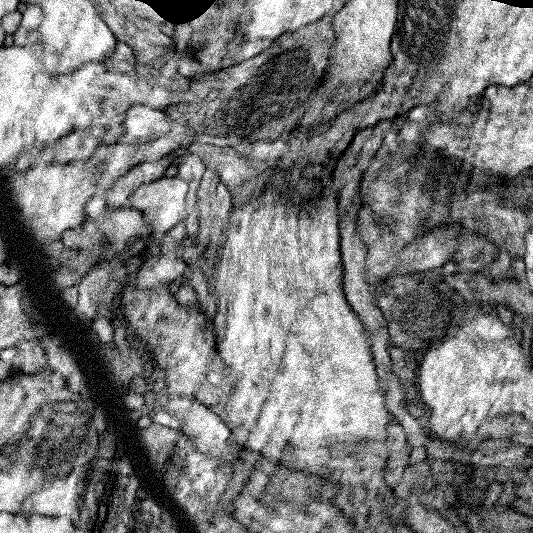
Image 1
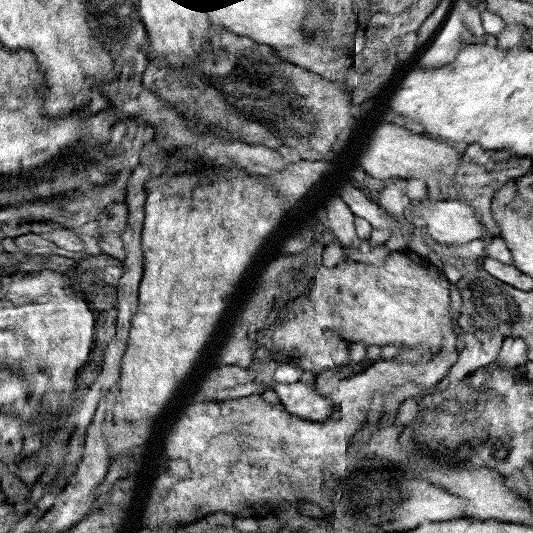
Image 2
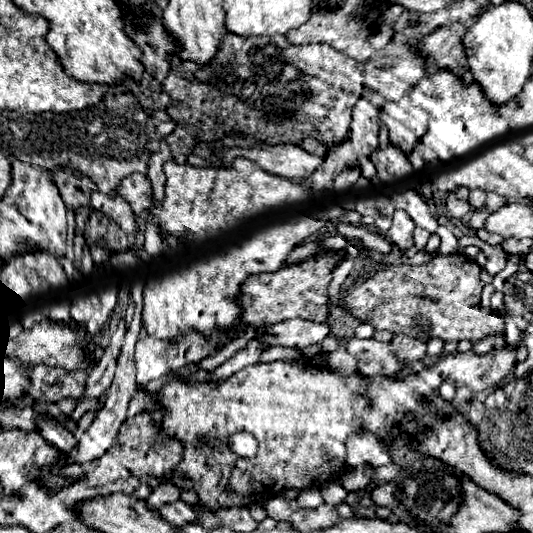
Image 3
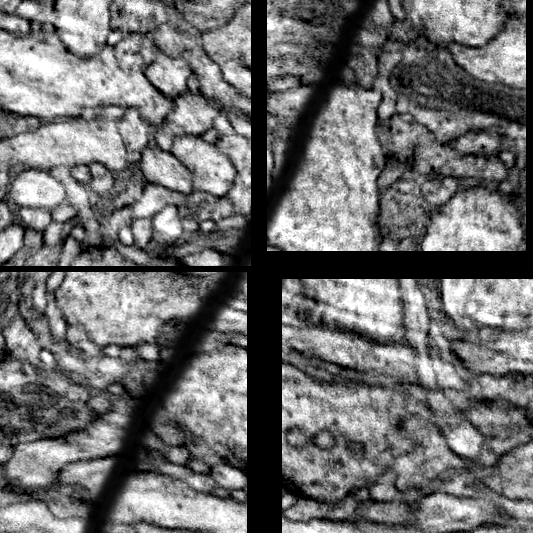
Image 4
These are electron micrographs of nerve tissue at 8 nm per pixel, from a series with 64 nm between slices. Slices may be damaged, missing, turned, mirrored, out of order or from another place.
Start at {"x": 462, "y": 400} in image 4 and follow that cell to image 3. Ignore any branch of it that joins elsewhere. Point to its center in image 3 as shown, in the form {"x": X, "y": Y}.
{"x": 82, "y": 406}

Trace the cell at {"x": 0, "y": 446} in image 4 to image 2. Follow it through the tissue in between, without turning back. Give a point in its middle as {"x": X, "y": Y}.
{"x": 518, "y": 482}

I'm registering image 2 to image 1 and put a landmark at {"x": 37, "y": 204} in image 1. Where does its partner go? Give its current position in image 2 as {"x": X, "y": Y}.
{"x": 390, "y": 150}

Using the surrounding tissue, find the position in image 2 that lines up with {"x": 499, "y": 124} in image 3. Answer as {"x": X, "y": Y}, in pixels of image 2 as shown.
{"x": 429, "y": 86}

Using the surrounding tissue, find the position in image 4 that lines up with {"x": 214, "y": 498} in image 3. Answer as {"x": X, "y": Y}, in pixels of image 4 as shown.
{"x": 330, "y": 494}

